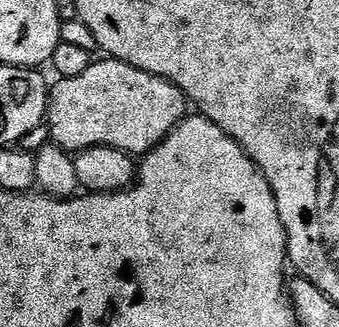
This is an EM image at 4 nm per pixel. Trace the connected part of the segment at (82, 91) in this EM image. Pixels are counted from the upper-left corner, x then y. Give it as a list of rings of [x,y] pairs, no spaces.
[[[102,59],[92,62],[83,74],[65,76],[50,85],[45,119],[46,130],[51,131],[50,143],[72,154],[85,148],[116,148],[142,158],[152,152],[188,115],[189,101],[176,84],[165,78],[129,66],[123,60]]]

